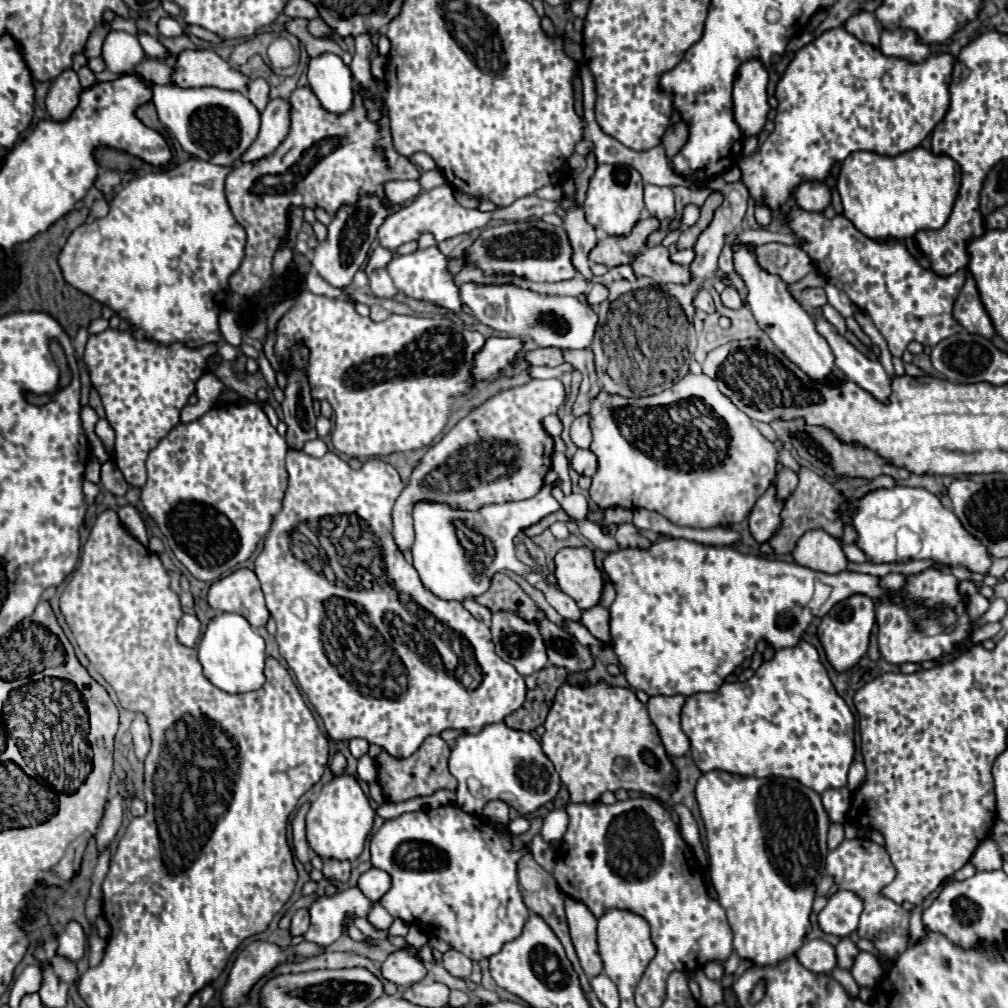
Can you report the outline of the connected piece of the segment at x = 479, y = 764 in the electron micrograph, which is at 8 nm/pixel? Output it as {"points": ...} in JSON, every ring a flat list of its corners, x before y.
{"points":[[503,722,489,724,479,734,457,738,451,750,449,770,459,782,457,806,475,816,481,816,489,800,503,800,521,816,533,814,543,804,551,802,561,786,561,778,551,760,543,754,541,744,531,734,507,728]]}

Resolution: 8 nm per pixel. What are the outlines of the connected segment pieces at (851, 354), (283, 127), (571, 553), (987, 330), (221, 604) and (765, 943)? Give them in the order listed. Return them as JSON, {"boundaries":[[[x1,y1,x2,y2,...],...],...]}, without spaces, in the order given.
{"boundaries":[[[823,316,815,318,817,332,827,340,827,344,833,350,835,366,841,368,849,380,871,392,877,400,887,402,891,394,891,382,881,366,879,360,869,360,865,354,861,354,851,342,847,342,833,324,829,324]],[[275,98,269,100,265,110,261,112,261,130,257,140,251,144,251,148,243,154,243,162,259,160,261,156,269,156,285,140,289,134,289,102]],[[587,547,563,548,554,558,558,586,569,594,581,610,589,610,601,600,603,574,595,566,595,556]],[[967,270,967,280,961,288,961,294,955,302,953,316,971,334,979,334,979,336,985,336,985,338,991,338,995,334,993,322,989,320,989,314,985,312,985,306,981,304,975,280,973,280,969,270]],[[239,568,213,582,209,588,209,604,215,610,241,614,253,628,265,626,269,618,261,584,249,568]],[[721,770,705,772,697,780,695,794,697,794,697,804,699,804,701,818,703,818,705,830,707,830,709,876,711,876,711,884,717,892,717,900,727,912,727,920,729,920,729,926,733,930,733,948,739,952,741,958,749,958,761,966,773,966,773,964,793,956,803,946,805,934,811,928,809,914,811,914,811,906,813,906,815,886,821,882,821,876,825,872,825,856,829,854,829,850,827,850,829,816,821,804,821,794,813,792,811,788,805,788,801,782,797,782,793,778,753,778,753,776,739,776,739,774,729,774,729,772,721,772]]]}

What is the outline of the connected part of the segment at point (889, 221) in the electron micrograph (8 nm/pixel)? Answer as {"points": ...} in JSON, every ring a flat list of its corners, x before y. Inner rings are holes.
{"points":[[913,148,897,156,881,156,875,152,853,152,841,164,837,190,843,202,843,216,849,218,859,232,873,240,897,238,905,240,915,236,919,230,937,230,947,222,953,202,959,192,961,168,949,156,937,156,927,148]]}

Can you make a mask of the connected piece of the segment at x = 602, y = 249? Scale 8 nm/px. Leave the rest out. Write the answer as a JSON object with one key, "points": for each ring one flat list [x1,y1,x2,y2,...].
{"points":[[641,218,629,236,607,236,597,242,597,246,589,252,591,262,599,262,605,266,619,266,619,264,629,264,635,256,637,250,647,242,647,236,659,228,657,218]]}

